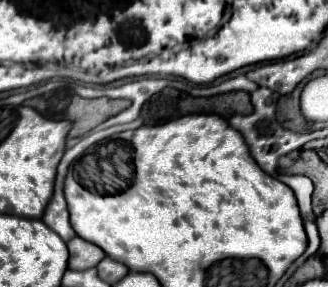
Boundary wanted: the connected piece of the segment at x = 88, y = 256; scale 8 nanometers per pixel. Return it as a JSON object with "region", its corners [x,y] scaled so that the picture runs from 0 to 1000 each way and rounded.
{"region":[[[229,822],[204,843],[204,871],[210,871],[210,934],[223,934],[223,941],[290,934],[320,899],[308,864],[296,864],[290,850],[277,850],[241,822]]]}

